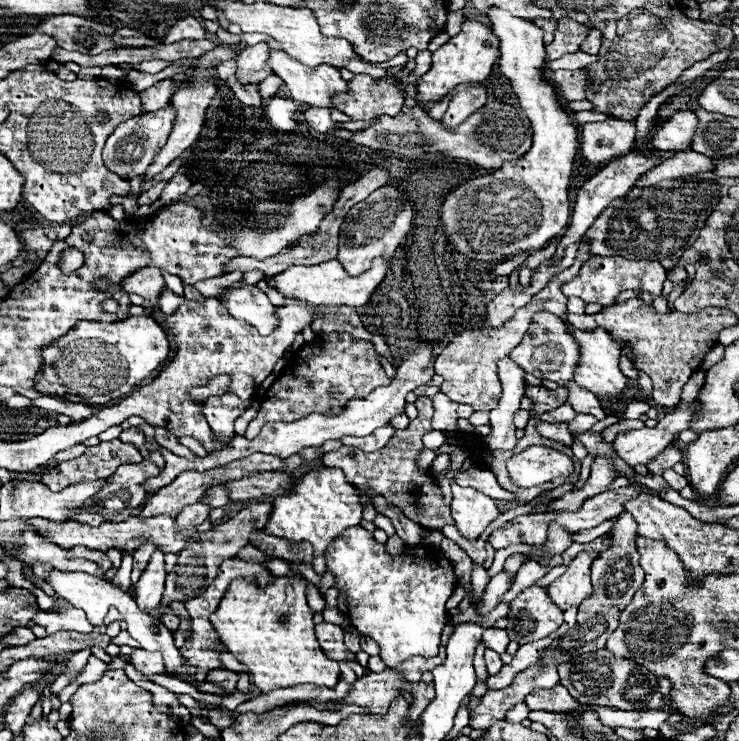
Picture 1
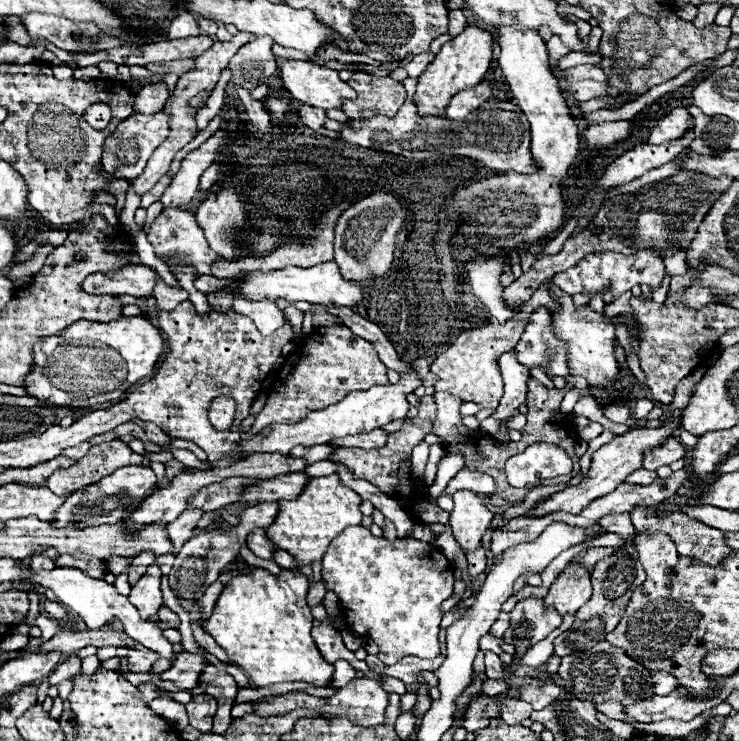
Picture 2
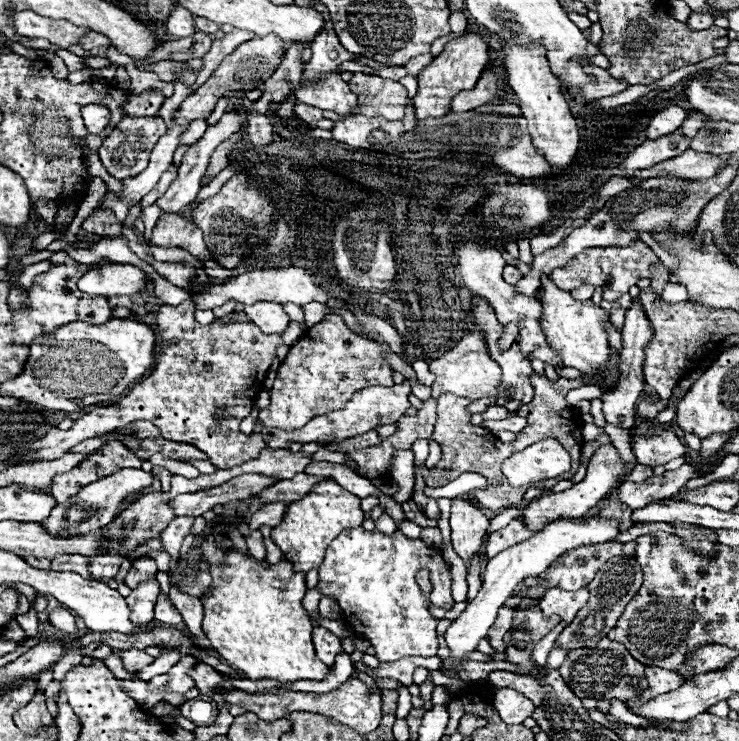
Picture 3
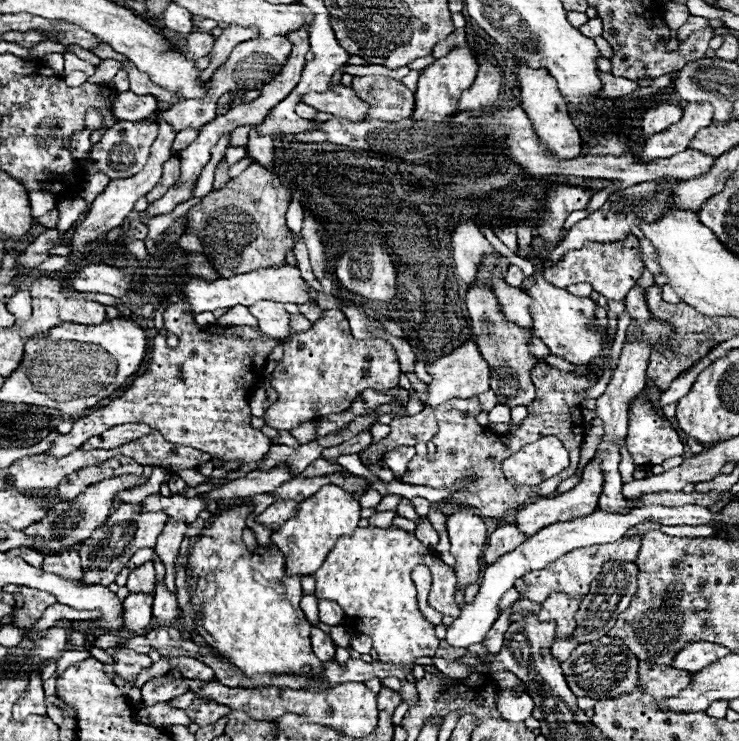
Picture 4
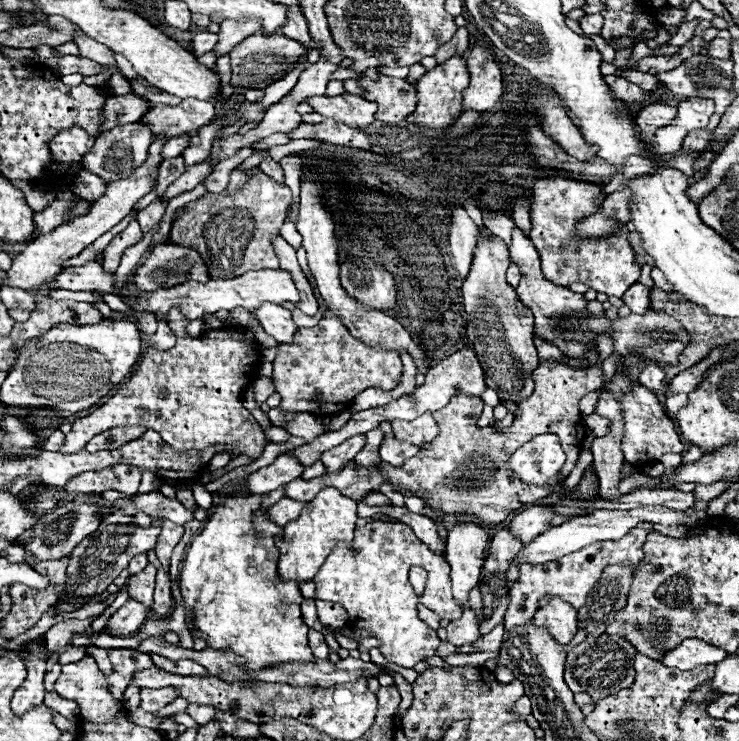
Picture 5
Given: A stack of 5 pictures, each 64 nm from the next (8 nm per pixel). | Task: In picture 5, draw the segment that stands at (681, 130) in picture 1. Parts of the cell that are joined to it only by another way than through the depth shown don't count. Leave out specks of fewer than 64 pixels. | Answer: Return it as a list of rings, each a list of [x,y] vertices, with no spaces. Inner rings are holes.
[[[648,104],[640,110],[636,124],[642,132],[656,132],[660,126],[666,126],[672,118],[676,118],[678,110],[668,104]]]

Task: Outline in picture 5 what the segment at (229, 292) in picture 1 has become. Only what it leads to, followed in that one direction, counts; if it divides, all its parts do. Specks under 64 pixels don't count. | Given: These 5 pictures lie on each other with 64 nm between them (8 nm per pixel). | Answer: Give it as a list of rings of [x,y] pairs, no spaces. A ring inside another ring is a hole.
[[[264,304],[254,310],[266,334],[270,334],[276,342],[288,344],[292,342],[292,334],[296,332],[296,324],[290,318],[290,312],[278,304]]]

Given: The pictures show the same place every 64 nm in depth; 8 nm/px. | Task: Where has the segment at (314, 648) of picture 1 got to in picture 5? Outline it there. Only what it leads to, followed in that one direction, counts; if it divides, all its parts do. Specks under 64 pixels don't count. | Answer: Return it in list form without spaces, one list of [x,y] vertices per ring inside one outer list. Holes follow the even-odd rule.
[[[234,492],[228,498],[220,500],[214,506],[210,520],[204,530],[194,536],[180,574],[180,592],[188,608],[192,608],[192,632],[198,638],[204,638],[210,648],[232,650],[236,656],[242,656],[246,670],[262,670],[274,664],[288,662],[314,662],[314,654],[308,646],[308,626],[302,620],[300,602],[302,594],[298,582],[280,582],[276,574],[276,562],[279,550],[275,546],[274,536],[282,534],[282,528],[266,518],[266,512],[260,510],[264,496]],[[256,530],[262,532],[259,545],[256,545]]]

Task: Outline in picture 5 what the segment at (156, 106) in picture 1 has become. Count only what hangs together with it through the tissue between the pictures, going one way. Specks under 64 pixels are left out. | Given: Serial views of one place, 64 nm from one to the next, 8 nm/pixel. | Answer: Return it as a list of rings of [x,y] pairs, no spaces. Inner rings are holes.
[[[126,94],[126,96],[110,96],[104,104],[104,126],[100,128],[100,132],[110,130],[114,126],[122,126],[122,124],[132,124],[132,122],[140,122],[142,116],[150,110],[150,102],[146,98],[140,98],[136,94]]]

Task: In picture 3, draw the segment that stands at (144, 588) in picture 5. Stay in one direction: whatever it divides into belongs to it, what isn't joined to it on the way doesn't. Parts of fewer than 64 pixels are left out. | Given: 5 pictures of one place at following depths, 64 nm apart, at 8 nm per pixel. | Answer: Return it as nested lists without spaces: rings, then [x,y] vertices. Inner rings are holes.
[[[142,556],[132,564],[132,568],[130,568],[128,576],[126,576],[126,584],[130,588],[134,588],[136,584],[140,584],[140,582],[148,580],[150,576],[154,576],[154,572],[158,572],[156,562],[152,558],[148,558],[148,556]]]

